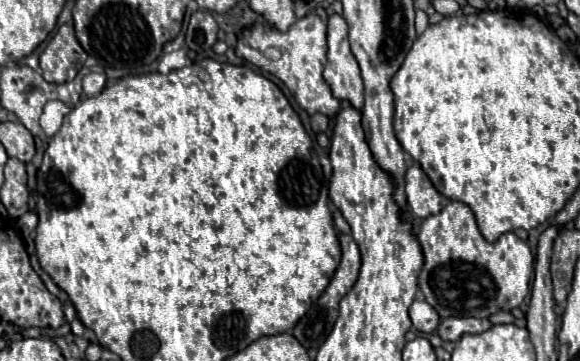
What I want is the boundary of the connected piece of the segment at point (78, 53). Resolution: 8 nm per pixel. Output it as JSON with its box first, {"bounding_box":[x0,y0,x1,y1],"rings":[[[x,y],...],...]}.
{"bounding_box":[39,25,87,83],"rings":[[[61,25],[47,49],[39,57],[39,67],[43,71],[43,79],[49,83],[67,83],[71,81],[79,67],[83,67],[87,53],[79,45],[73,25]]]}

